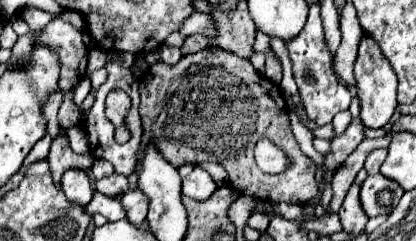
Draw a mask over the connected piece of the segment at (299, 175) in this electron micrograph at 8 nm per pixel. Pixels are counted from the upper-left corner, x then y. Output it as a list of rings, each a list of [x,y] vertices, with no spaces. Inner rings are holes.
[[[207,48],[191,56],[183,56],[175,66],[157,62],[141,78],[141,106],[145,132],[151,134],[161,154],[175,166],[203,162],[221,164],[227,170],[229,184],[239,194],[269,200],[273,204],[307,204],[319,196],[315,180],[317,166],[307,158],[291,132],[289,112],[281,88],[261,76],[249,60]],[[259,138],[269,138],[289,158],[289,168],[277,176],[261,172],[255,164],[253,148]]]

